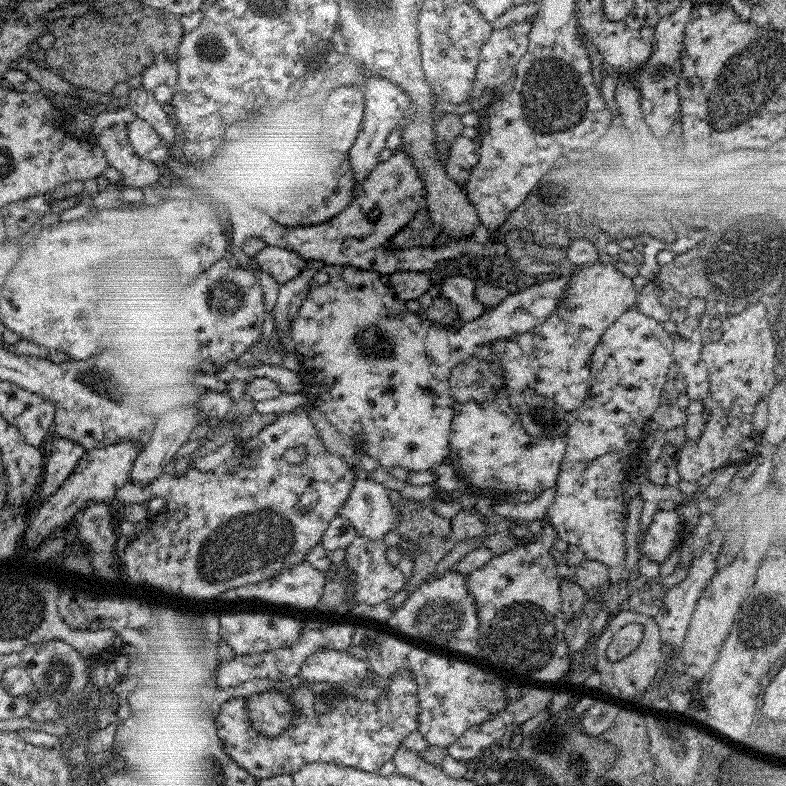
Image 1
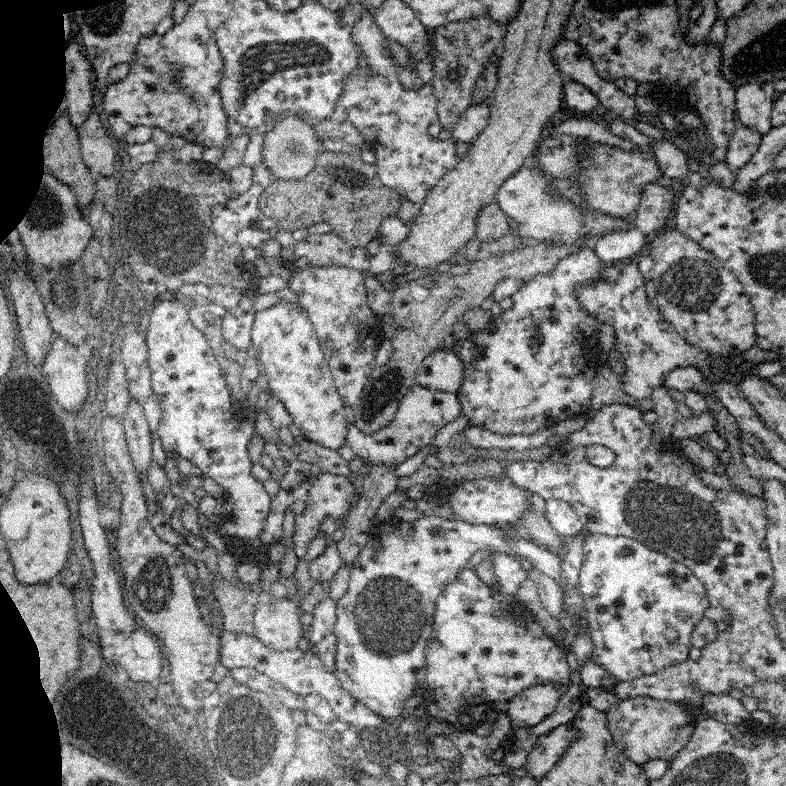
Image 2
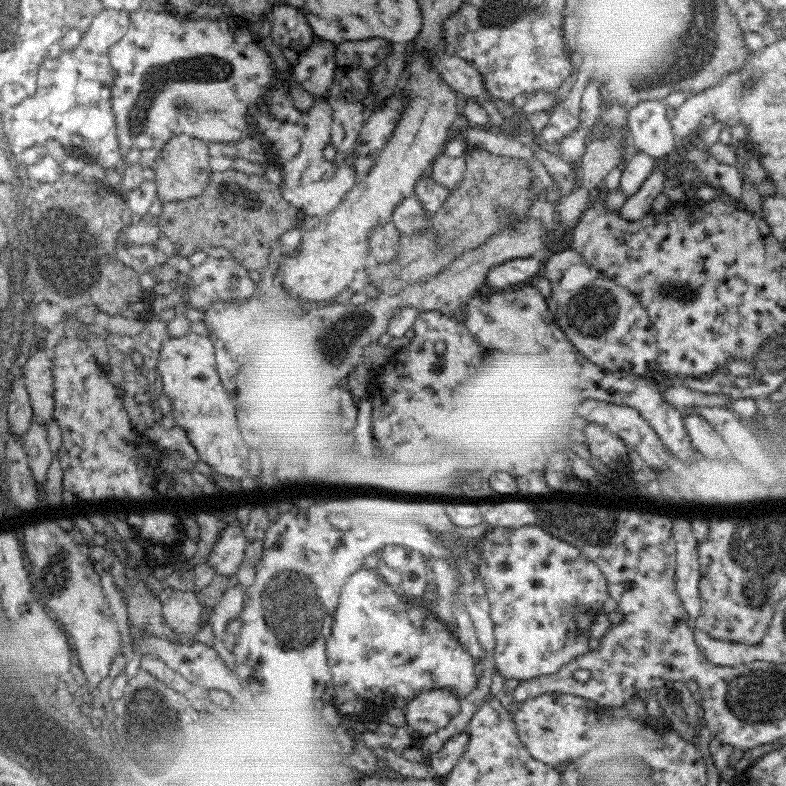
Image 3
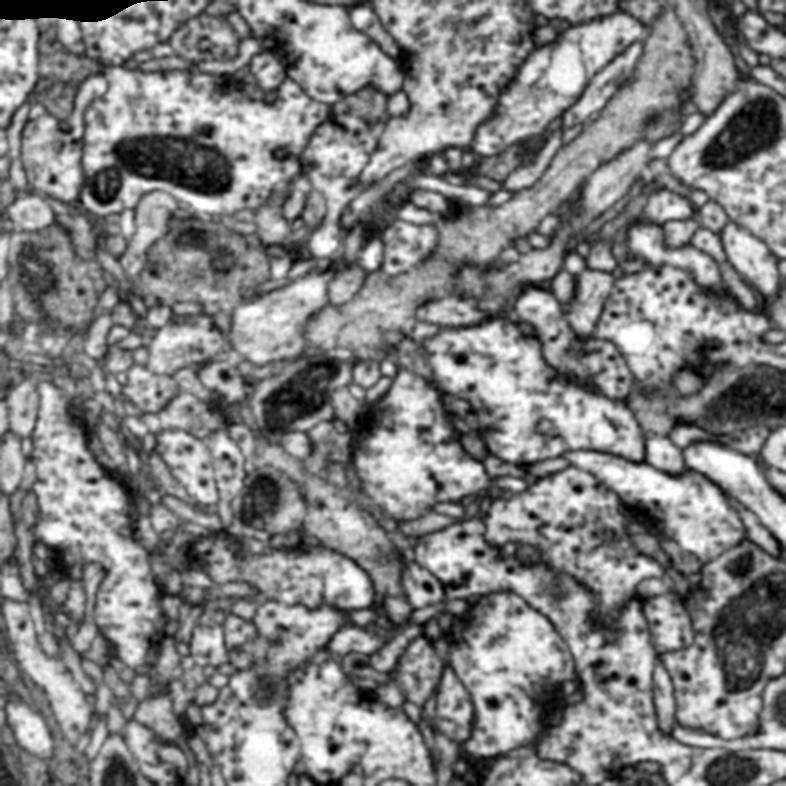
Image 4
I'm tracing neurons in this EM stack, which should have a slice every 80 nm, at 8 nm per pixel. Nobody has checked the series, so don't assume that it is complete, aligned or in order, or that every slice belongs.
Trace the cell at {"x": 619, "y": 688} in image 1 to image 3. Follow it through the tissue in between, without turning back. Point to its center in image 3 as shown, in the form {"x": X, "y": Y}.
{"x": 182, "y": 611}

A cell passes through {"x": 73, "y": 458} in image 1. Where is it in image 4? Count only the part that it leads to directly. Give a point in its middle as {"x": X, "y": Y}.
{"x": 661, "y": 454}

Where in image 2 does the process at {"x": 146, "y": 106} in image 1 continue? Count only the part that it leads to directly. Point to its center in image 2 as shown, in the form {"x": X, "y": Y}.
{"x": 745, "y": 143}

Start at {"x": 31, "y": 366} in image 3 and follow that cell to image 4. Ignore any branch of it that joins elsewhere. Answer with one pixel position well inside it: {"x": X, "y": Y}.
{"x": 23, "y": 402}

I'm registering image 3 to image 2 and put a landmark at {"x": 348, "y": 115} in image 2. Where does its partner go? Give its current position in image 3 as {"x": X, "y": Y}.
{"x": 244, "y": 131}

